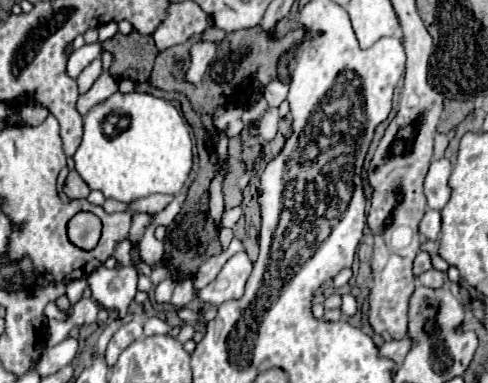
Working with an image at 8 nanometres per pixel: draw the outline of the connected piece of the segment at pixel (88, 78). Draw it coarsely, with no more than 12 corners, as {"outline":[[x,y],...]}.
{"outline":[[96,58],[78,76],[78,90],[86,94],[102,74],[102,60]]}

